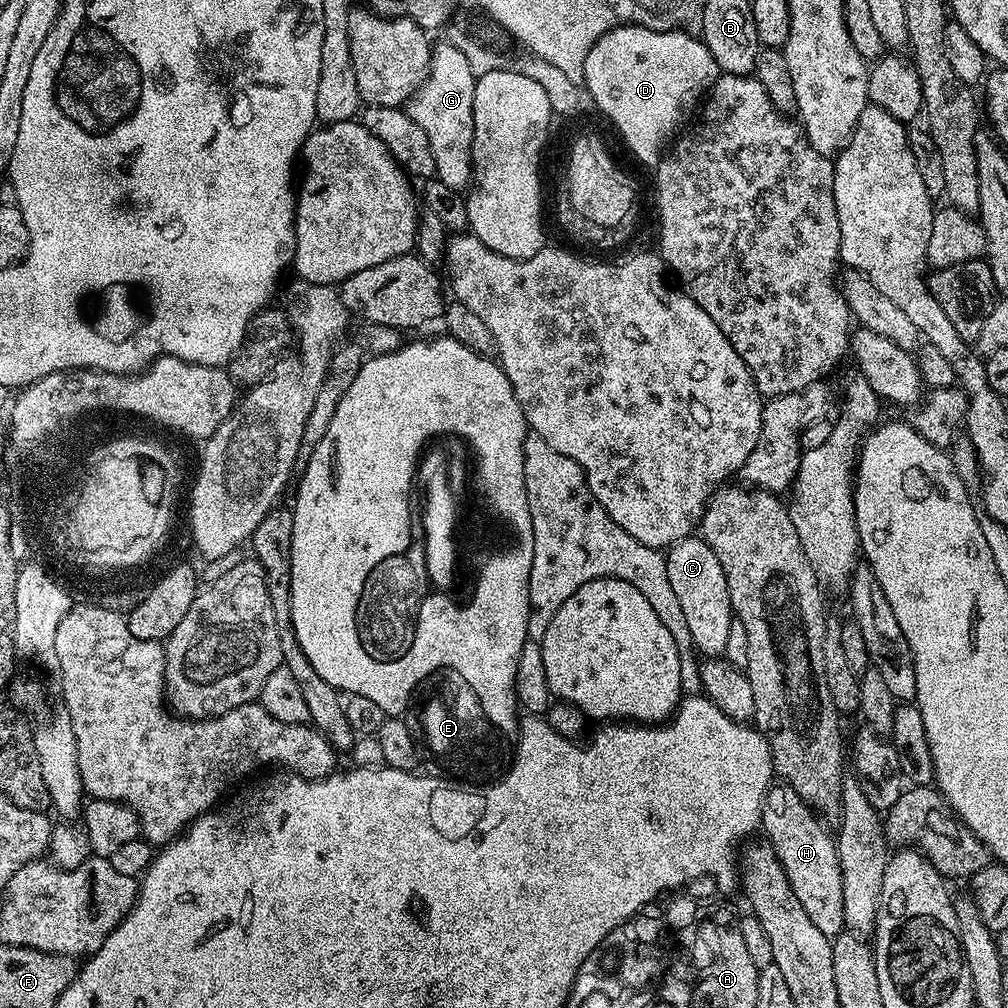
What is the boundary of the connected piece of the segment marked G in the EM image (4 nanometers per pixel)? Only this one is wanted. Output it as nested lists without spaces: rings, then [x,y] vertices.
[[[455,43],[436,44],[432,50],[432,66],[416,95],[408,101],[406,111],[430,138],[430,148],[434,150],[435,179],[448,187],[464,190],[472,183],[472,143],[474,142],[474,86],[476,75],[471,72],[470,62]]]

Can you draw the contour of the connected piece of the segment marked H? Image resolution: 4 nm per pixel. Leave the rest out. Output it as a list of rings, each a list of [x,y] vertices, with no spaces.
[[[776,782],[764,796],[760,822],[778,862],[786,864],[786,872],[790,872],[788,881],[798,886],[802,904],[806,904],[806,914],[814,918],[814,926],[829,938],[839,936],[845,931],[842,888],[838,888],[838,878],[842,878],[842,874],[834,872],[834,858],[838,858],[836,842],[833,833],[824,829],[825,821],[813,812],[810,805],[802,802],[802,798],[798,798],[787,782]]]

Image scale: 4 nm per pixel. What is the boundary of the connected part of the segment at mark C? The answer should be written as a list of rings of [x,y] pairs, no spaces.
[[[699,535],[687,536],[667,549],[666,574],[670,578],[674,598],[678,598],[678,606],[682,606],[686,627],[690,629],[692,645],[697,653],[704,658],[723,657],[734,613],[730,586],[726,586],[726,574],[722,571],[722,562],[718,562],[718,554],[714,554]]]

